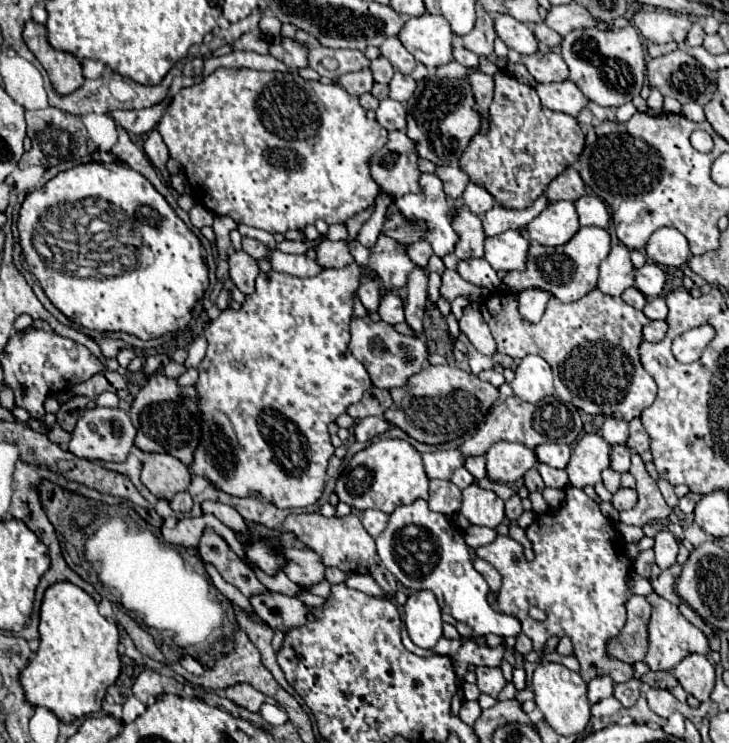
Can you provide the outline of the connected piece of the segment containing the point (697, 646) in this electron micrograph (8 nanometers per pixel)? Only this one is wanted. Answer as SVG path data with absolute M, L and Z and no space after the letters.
M650 593L646 599L650 599L652 615L650 615L650 623L648 623L648 651L646 651L644 663L652 671L672 671L686 655L690 655L690 653L702 653L704 655L710 651L706 635L698 627L694 627L678 611L676 605L672 605L664 597L660 597L658 593Z

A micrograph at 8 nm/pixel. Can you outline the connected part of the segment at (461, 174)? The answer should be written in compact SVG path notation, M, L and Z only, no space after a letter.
M442 165L442 167L436 167L434 171L442 183L444 183L444 191L448 197L454 197L454 199L460 199L466 185L470 183L470 177L466 175L466 171L462 171L460 167L454 167L454 165Z

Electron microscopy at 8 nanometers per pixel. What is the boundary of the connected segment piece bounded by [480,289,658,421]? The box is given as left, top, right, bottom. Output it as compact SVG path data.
M498 289L494 291L488 299L480 303L480 313L484 315L492 337L498 345L498 353L506 353L512 359L524 359L526 355L534 353L540 355L548 361L554 373L554 387L556 395L562 401L572 403L574 407L592 413L592 415L606 415L622 421L632 421L638 417L646 407L650 407L656 399L658 387L654 379L646 373L642 367L638 347L644 341L642 339L642 327L650 323L642 311L630 307L628 303L622 301L622 297L612 297L612 295L602 295L602 291L594 289L582 299L574 303L562 303L560 299L550 299L546 305L546 313L538 323L526 323L522 315L518 315L518 297L508 291L508 289Z

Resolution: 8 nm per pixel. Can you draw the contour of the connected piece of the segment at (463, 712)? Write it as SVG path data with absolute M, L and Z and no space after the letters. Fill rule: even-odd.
M464 701L458 715L460 715L460 719L462 719L466 725L474 725L476 719L480 717L480 713L482 713L482 709L480 709L478 701Z

